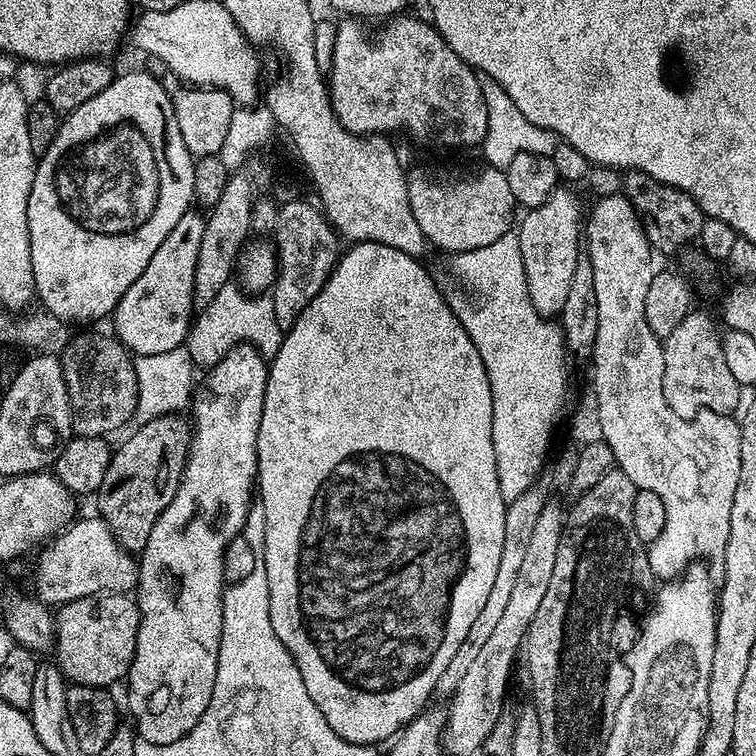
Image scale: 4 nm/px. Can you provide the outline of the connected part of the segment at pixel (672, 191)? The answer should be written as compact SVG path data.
M628 170L623 173L623 176L622 195L634 206L634 210L640 213L640 221L646 238L657 253L676 252L679 248L686 247L691 240L692 243L699 241L706 217L702 209L696 205L693 196L674 186L666 186L650 178L650 174Z

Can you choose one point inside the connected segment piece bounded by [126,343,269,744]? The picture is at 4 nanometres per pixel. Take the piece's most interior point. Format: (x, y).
(181, 589)

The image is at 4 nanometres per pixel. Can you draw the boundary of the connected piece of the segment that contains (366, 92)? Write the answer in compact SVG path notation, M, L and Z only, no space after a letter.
M397 14L387 21L388 28L384 28L377 34L376 40L363 28L363 23L357 22L352 18L344 18L336 28L336 37L332 40L332 73L329 71L326 76L326 85L332 101L332 109L336 112L336 119L340 125L348 132L357 134L393 134L399 128L409 128L420 140L428 140L431 136L440 136L444 132L444 127L448 124L448 144L452 148L472 148L483 145L488 129L488 111L484 101L484 85L481 77L475 68L472 68L440 36L440 31L431 23L422 21L412 14Z

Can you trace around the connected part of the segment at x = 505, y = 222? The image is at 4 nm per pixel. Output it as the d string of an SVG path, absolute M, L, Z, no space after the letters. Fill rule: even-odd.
M491 166L485 167L485 169L485 172L451 172L448 168L420 168L416 173L411 173L411 175L408 176L410 210L414 210L414 219L418 221L418 226L422 226L422 234L426 234L429 245L431 245L433 249L441 248L442 251L448 252L447 254L478 250L478 246L490 246L490 242L494 242L497 238L502 238L502 234L513 231L514 221L518 216L518 205L514 194L510 190L510 182L506 182L506 174L503 170Z

